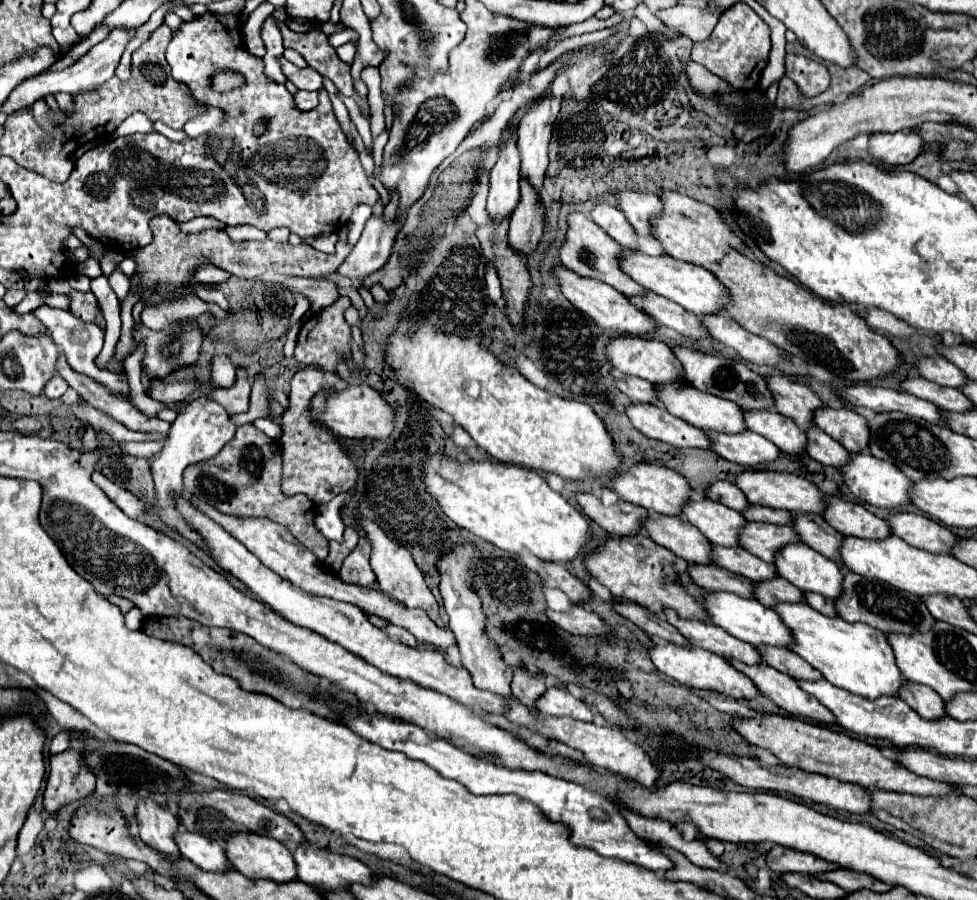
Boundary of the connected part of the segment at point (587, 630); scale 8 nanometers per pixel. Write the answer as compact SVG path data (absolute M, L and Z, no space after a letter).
M577 605L569 611L563 611L563 613L547 609L545 615L557 627L561 627L573 635L607 635L613 631L613 627L609 627L605 621L601 621L593 611L587 611Z

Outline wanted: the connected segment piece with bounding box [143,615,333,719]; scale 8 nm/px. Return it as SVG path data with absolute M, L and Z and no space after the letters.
M171 615L171 617L147 617L143 621L143 631L147 635L177 641L181 645L191 647L195 653L203 657L205 663L209 663L217 673L233 677L245 691L257 691L267 693L275 697L277 701L283 701L287 707L303 707L311 713L323 715L333 719L333 711L327 709L323 703L311 699L313 693L319 689L321 679L303 671L287 657L259 645L255 639L251 639L245 633L237 633L231 629L217 629L217 627L203 627L193 619L187 619L183 615Z

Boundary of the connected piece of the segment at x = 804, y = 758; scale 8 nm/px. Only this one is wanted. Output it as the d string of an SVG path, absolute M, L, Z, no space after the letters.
M763 713L761 717L731 717L731 727L745 737L751 745L769 749L781 765L797 767L809 773L819 773L825 777L835 777L843 783L857 783L865 789L883 789L911 795L947 795L957 793L951 785L937 783L925 777L917 777L903 765L887 759L881 751L865 741L853 739L847 733L831 729L827 725L817 725L799 717L783 717L773 713Z

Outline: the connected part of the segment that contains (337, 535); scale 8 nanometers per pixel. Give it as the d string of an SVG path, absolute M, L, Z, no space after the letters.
M347 491L347 493L341 493L341 497L335 497L331 499L329 503L325 505L319 505L317 507L317 517L315 517L315 525L317 529L331 541L341 541L343 539L343 531L345 531L345 525L341 521L341 507L345 505L345 501L353 495L353 491Z

